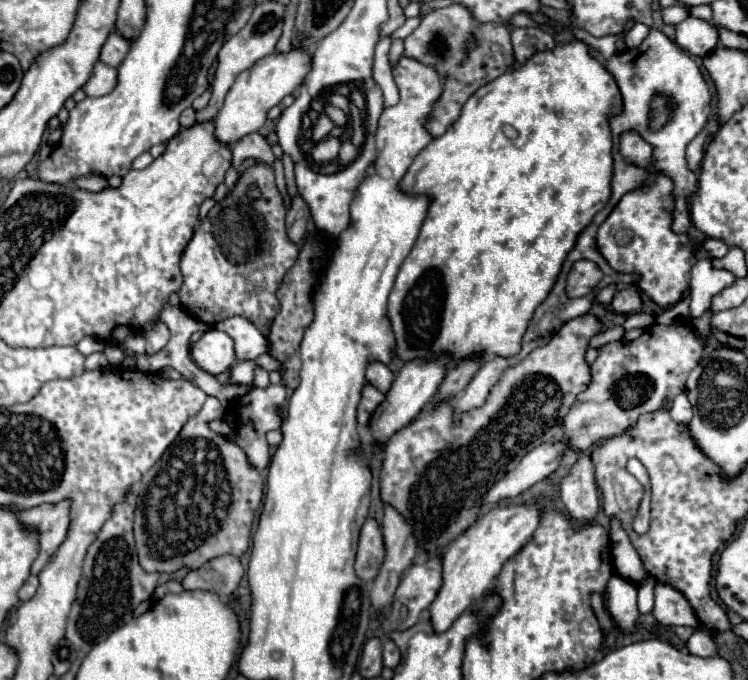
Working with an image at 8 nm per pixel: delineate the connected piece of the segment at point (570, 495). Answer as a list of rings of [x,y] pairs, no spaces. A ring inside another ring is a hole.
[[[581,456],[561,482],[561,498],[567,516],[577,524],[591,524],[599,512],[599,490],[591,458]]]

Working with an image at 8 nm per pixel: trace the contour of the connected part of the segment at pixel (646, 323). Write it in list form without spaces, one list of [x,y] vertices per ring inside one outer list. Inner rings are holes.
[[[639,312],[627,316],[627,319],[623,323],[625,331],[629,331],[634,328],[646,329],[654,324],[655,318],[644,312]]]

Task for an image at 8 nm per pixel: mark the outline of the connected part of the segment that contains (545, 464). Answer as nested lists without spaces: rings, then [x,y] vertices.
[[[549,442],[541,444],[539,448],[531,450],[515,470],[507,472],[497,484],[493,484],[483,496],[481,504],[497,504],[505,498],[515,498],[533,484],[547,478],[551,472],[557,470],[559,460],[565,452],[565,446],[561,442]]]

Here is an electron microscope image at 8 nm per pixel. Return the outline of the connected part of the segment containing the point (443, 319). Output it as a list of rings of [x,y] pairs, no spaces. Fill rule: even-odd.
[[[571,42],[565,46],[557,46],[553,52],[539,52],[533,58],[529,58],[525,64],[515,66],[513,70],[505,72],[503,76],[495,78],[491,84],[485,84],[479,88],[463,106],[461,116],[457,122],[439,138],[435,138],[431,144],[427,144],[413,164],[409,166],[407,174],[399,182],[399,190],[413,196],[425,196],[429,198],[429,210],[423,220],[421,232],[417,236],[417,242],[411,250],[411,254],[405,258],[399,276],[395,280],[395,286],[389,296],[389,310],[387,318],[391,320],[391,330],[395,334],[395,346],[393,354],[403,360],[435,360],[443,354],[451,358],[453,364],[459,364],[469,358],[485,358],[485,356],[501,356],[511,358],[521,348],[523,332],[527,330],[527,324],[535,312],[535,308],[547,298],[551,292],[557,274],[561,272],[563,260],[575,246],[575,240],[579,232],[593,220],[593,216],[607,204],[611,194],[611,172],[613,172],[613,158],[611,158],[611,128],[607,124],[607,118],[621,112],[621,92],[613,80],[613,76],[605,70],[605,66],[589,56],[587,44],[583,42]],[[509,124],[517,130],[515,138],[507,138],[503,134],[503,126]]]

